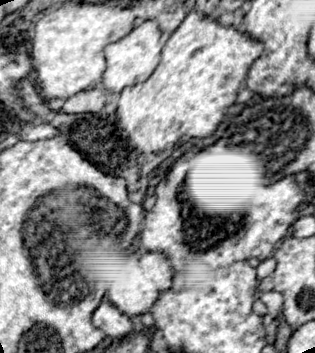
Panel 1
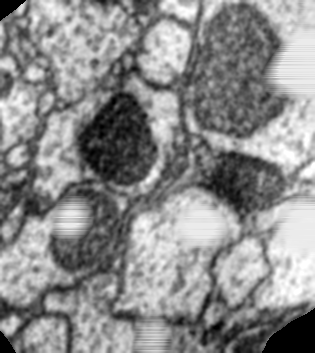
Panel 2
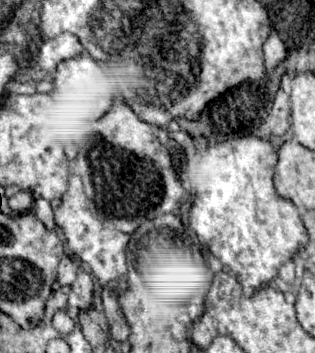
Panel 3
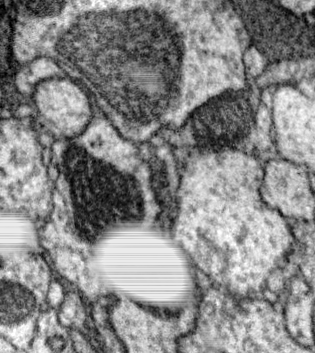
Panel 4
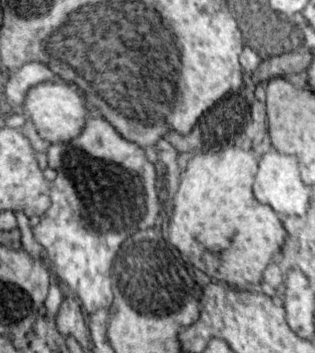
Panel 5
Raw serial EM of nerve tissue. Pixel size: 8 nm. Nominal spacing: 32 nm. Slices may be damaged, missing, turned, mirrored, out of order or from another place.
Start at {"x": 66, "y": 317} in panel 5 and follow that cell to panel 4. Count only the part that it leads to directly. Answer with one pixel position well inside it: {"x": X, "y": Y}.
{"x": 72, "y": 313}

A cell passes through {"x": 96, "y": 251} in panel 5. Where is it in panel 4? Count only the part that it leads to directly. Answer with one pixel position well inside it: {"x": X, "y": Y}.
{"x": 99, "y": 196}

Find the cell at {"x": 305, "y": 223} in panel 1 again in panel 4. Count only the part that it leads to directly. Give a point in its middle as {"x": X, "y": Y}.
{"x": 56, "y": 294}

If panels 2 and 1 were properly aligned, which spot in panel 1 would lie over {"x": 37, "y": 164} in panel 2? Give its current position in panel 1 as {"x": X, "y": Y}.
{"x": 291, "y": 215}

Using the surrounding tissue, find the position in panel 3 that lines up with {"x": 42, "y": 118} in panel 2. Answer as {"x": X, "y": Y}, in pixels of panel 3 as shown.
{"x": 56, "y": 226}

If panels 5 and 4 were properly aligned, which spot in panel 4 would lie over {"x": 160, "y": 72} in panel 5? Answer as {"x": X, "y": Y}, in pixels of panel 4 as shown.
{"x": 158, "y": 74}

